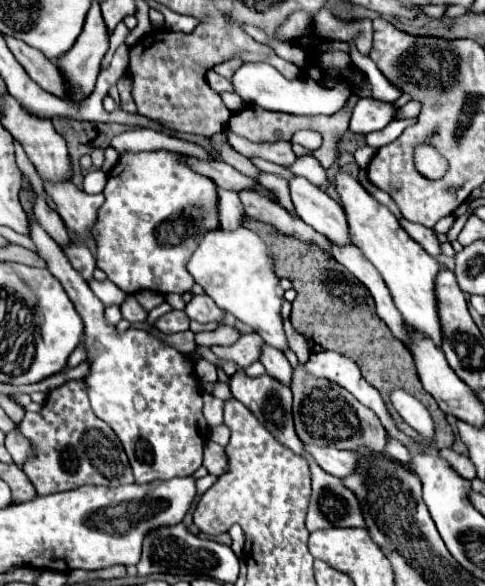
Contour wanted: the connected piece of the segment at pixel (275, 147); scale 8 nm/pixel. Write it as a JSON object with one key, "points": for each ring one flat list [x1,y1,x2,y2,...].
{"points":[[225,131,231,147,235,151,239,151,241,155,245,157,261,157,265,161,271,161,271,163,277,163,277,165,283,165,283,167,289,167,295,163,295,155,293,155,293,149,291,149,291,143,285,143,285,141,277,141,277,143,253,143,253,141,247,141,231,131]]}

